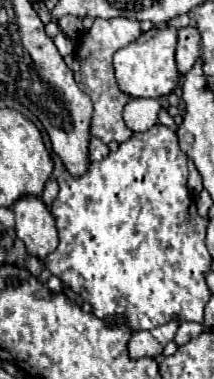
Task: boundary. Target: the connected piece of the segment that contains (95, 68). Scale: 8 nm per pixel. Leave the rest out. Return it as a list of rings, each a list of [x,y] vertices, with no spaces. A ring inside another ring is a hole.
[[[97,18],[93,22],[91,30],[85,36],[81,36],[81,42],[79,42],[79,48],[77,48],[77,58],[81,62],[79,88],[91,98],[93,108],[95,108],[93,118],[91,118],[91,136],[103,140],[105,144],[109,144],[111,140],[125,142],[129,138],[129,134],[133,134],[121,118],[121,110],[129,102],[129,96],[121,94],[121,90],[117,86],[117,80],[113,76],[111,58],[121,46],[127,46],[129,42],[135,42],[139,36],[141,36],[141,26],[139,26],[137,20],[129,20],[129,18],[103,20],[103,18]]]

